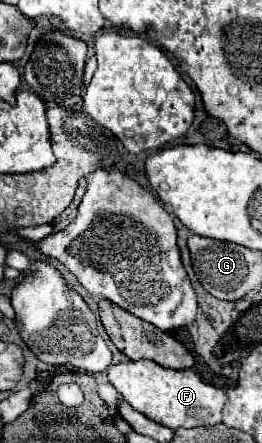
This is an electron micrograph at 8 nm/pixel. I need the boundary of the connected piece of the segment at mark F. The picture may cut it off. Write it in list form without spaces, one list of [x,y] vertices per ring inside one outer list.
[[[149,359],[139,361],[123,361],[111,365],[107,369],[111,385],[121,393],[121,397],[139,413],[147,415],[149,419],[171,427],[199,427],[199,425],[215,425],[221,423],[221,409],[225,405],[225,393],[212,384],[203,380],[193,371],[175,371],[161,367]]]

